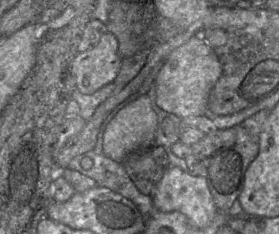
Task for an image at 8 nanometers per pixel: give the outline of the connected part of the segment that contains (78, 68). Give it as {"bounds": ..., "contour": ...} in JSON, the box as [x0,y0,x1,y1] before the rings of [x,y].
{"bounds":[70,31,123,94],"contour":[[[105,31],[92,48],[78,53],[70,64],[75,87],[83,94],[92,94],[113,83],[123,57],[118,51],[117,38]]]}

